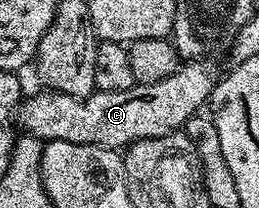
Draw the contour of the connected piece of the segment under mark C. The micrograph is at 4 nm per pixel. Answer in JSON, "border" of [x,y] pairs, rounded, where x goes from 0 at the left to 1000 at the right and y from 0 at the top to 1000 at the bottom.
{"border":[[[730,288],[687,313],[683,341],[660,365],[618,375],[610,394],[568,394],[514,409],[490,438],[378,433],[332,471],[293,471],[216,442],[154,442],[85,486],[62,553],[100,649],[162,673],[259,673],[274,692],[351,692],[425,712],[490,712],[510,683],[568,673],[598,654],[645,654],[687,639],[722,572],[780,524],[776,505],[811,486],[826,423],[838,418],[846,356],[822,341],[826,303],[807,288]]]}

